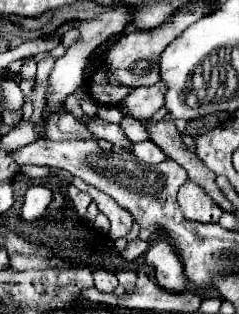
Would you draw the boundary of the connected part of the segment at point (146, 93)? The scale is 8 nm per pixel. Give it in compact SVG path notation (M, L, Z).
M162 82L154 86L140 86L124 96L122 106L126 108L128 116L150 120L164 106L164 92L166 86Z

